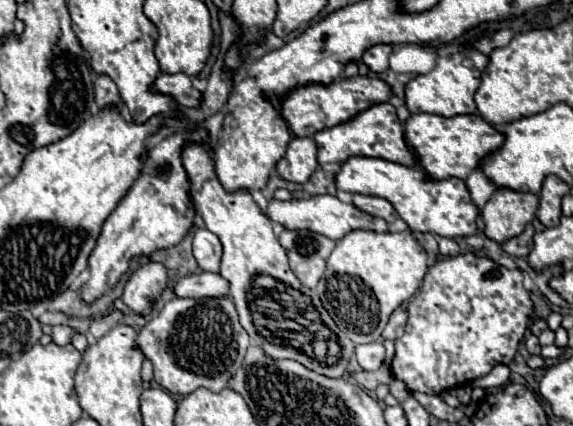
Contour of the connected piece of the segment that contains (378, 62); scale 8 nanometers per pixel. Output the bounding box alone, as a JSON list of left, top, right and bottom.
[362,45,392,73]

